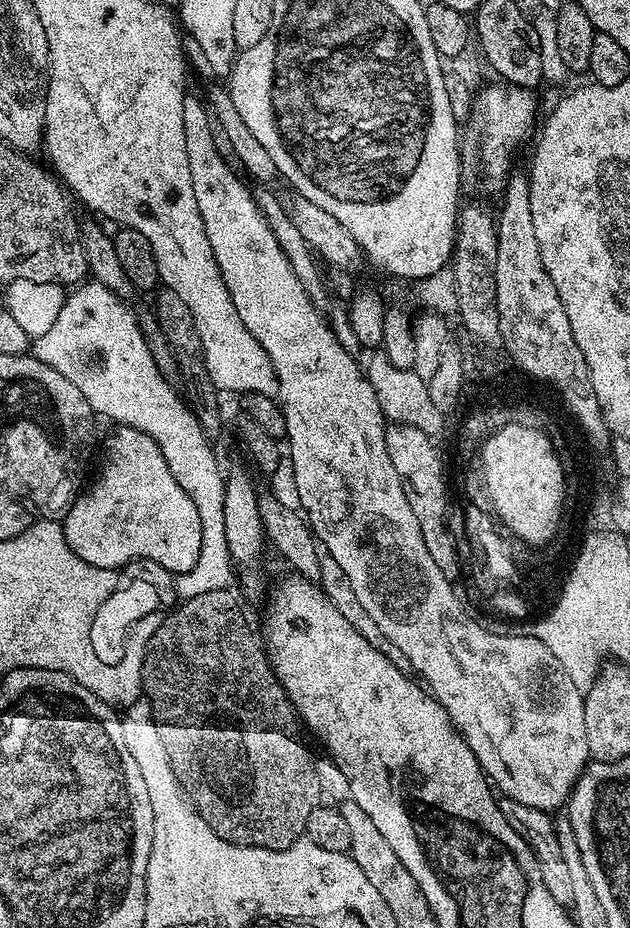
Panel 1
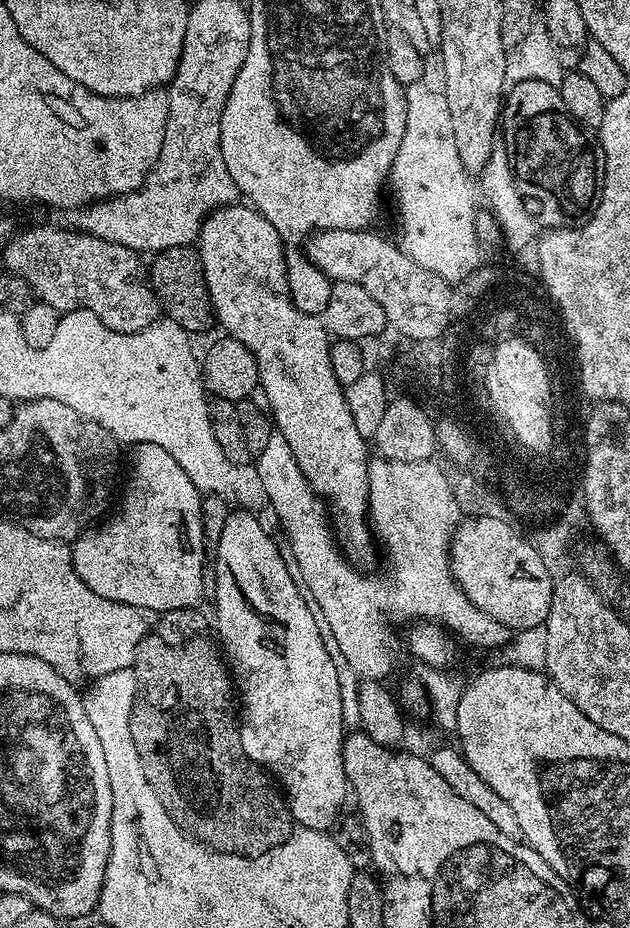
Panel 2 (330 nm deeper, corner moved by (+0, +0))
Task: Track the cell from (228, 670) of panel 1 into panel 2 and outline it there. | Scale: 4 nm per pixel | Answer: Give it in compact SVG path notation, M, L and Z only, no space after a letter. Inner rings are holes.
M155 634L144 636L142 642L138 642L138 650L134 650L134 662L131 666L132 673L136 675L136 693L130 710L130 738L134 738L134 750L138 750L138 758L142 758L142 770L146 770L150 786L154 786L154 794L158 794L162 806L166 806L170 818L183 832L187 832L192 839L205 844L213 852L225 852L231 856L261 856L282 846L291 838L294 831L292 811L288 809L288 801L274 783L273 777L242 750L238 708L234 703L234 680L221 649L213 644L208 638L197 638L182 646L170 646Z

